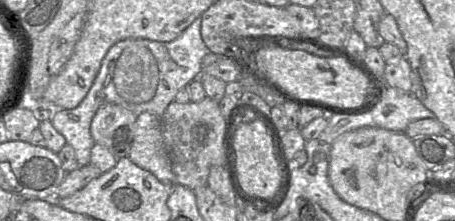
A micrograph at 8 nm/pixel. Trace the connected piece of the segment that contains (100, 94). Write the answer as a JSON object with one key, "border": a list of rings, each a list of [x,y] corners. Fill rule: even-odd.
{"border":[[[201,17],[196,18],[176,39],[171,42],[159,42],[141,38],[128,38],[114,44],[101,62],[99,72],[81,103],[73,109],[62,109],[54,115],[52,125],[64,136],[67,144],[75,151],[76,159],[80,167],[90,163],[91,150],[94,140],[90,132],[91,121],[98,110],[104,104],[117,104],[133,112],[136,116],[142,112],[149,112],[161,117],[167,106],[174,101],[177,92],[187,86],[193,80],[199,78],[202,73],[202,59],[210,53],[201,37]]]}

